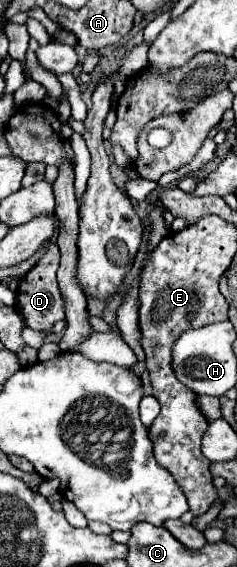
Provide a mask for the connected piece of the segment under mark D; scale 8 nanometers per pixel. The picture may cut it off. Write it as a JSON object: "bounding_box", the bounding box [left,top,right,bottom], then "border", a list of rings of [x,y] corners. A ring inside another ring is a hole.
{"bounding_box":[17,243,65,331],"border":[[[55,243],[49,245],[49,251],[45,253],[45,257],[41,259],[41,263],[37,267],[33,267],[21,281],[19,291],[17,291],[17,301],[19,301],[19,313],[25,319],[25,325],[35,329],[35,331],[49,331],[53,327],[53,323],[65,319],[65,303],[59,291],[59,283],[57,283],[57,267],[59,267],[59,249]]]}

